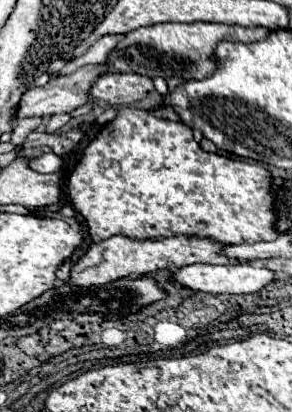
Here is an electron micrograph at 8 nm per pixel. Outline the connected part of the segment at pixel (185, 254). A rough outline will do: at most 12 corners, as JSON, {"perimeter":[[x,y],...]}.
{"perimeter":[[175,235],[93,243],[71,287],[101,287],[171,265],[231,265],[221,243]]}

